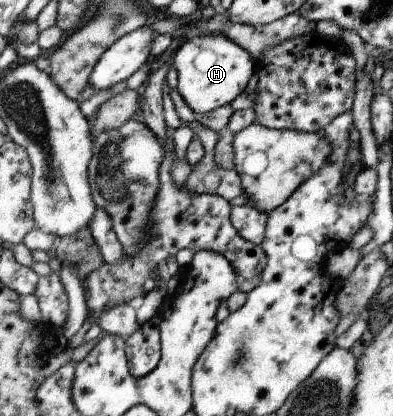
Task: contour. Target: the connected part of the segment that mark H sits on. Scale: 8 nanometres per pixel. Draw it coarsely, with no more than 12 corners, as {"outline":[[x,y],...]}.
{"outline":[[218,34],[174,52],[178,89],[208,114],[244,94],[260,60]]}

